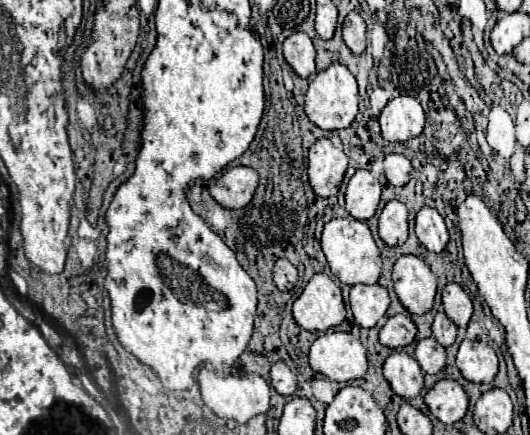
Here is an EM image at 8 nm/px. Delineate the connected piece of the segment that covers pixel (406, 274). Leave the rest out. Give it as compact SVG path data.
M398 257L392 267L392 281L400 303L412 315L424 315L432 309L436 295L436 277L422 257Z

